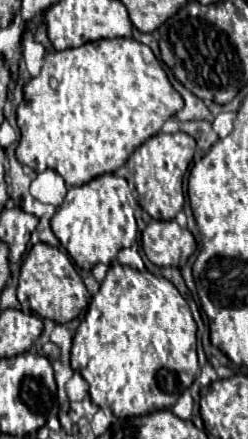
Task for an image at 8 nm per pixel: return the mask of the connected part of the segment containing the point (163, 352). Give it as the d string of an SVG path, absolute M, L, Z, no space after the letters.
M111 263L99 293L91 298L85 319L73 337L70 364L89 383L89 395L99 405L103 393L111 413L119 419L147 415L161 409L171 409L175 401L191 387L199 375L196 343L197 325L187 301L179 295L175 285L149 271L137 271L121 263Z

